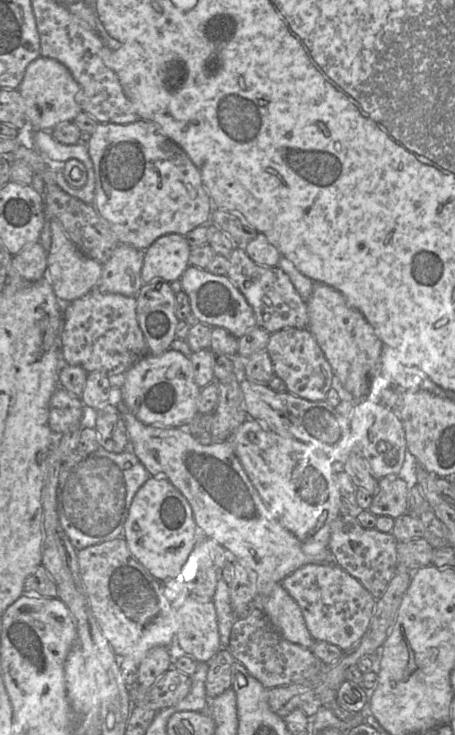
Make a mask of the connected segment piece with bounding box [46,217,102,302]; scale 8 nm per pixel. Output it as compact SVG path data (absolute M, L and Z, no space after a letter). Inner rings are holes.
M50 217L51 246L47 255L46 277L56 297L61 302L70 302L82 297L96 287L102 272L102 264L82 254L66 235L61 223Z

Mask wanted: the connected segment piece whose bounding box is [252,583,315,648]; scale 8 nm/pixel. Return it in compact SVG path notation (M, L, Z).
M276 583L267 598L256 598L252 601L257 603L264 611L271 624L288 641L304 648L310 648L315 640L306 627L302 611L296 601L288 594L281 583Z

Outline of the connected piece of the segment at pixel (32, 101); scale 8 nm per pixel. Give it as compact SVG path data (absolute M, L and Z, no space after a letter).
M39 56L32 61L26 68L24 77L17 89L24 100L25 118L29 122L34 131L52 131L54 127L65 121L73 121L74 118L82 112L80 107L80 85L72 76L66 66L59 61Z

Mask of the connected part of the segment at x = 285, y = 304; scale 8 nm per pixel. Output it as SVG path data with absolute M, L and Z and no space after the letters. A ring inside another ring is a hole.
M236 247L228 259L230 268L227 277L241 291L249 305L252 307L256 316L257 326L263 328L270 334L274 334L286 328L305 329L308 327L309 315L307 303L302 300L289 276L282 269L278 266L262 267L258 265L249 257L242 247Z

